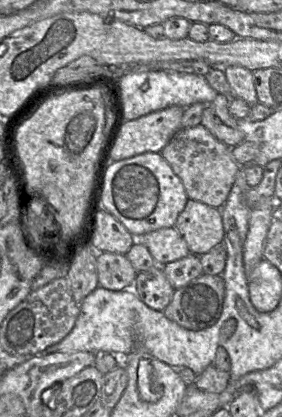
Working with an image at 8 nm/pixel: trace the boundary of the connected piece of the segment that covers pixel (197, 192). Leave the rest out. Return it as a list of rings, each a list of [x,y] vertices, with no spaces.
[[[199,124],[180,129],[160,151],[160,154],[182,181],[188,199],[222,208],[240,168],[229,146],[219,141],[208,129]]]

